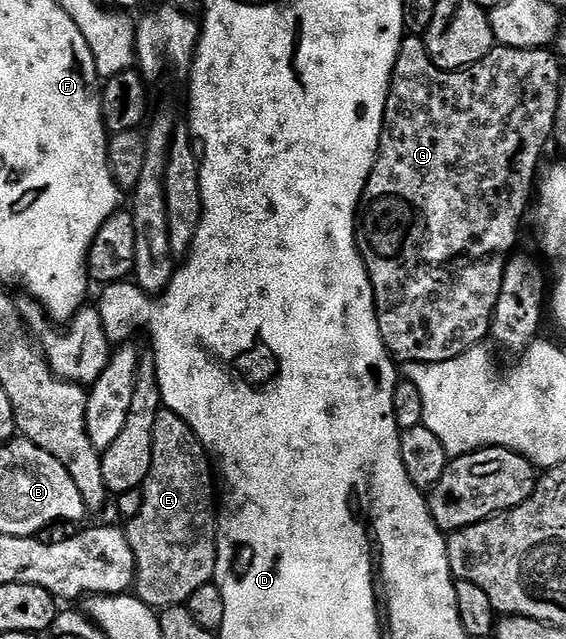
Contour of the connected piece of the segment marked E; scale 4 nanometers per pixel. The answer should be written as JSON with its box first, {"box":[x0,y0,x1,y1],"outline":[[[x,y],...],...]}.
{"box":[125,411,217,611],"outline":[[[160,411],[157,415],[157,423],[153,423],[153,463],[149,467],[149,475],[142,487],[141,511],[137,511],[137,515],[130,518],[125,525],[127,542],[133,551],[133,559],[135,560],[134,596],[156,611],[168,609],[171,605],[186,605],[189,595],[193,595],[193,591],[198,591],[201,587],[212,584],[215,564],[217,563],[217,489],[215,493],[215,481],[217,485],[217,477],[213,472],[213,462],[208,457],[203,444],[197,439],[197,435],[189,427],[189,423],[185,423],[185,419],[181,419],[173,412]]]}

